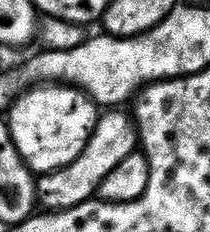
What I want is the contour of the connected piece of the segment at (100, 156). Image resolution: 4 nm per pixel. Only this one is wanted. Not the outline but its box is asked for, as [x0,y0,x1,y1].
[38,110,138,212]

